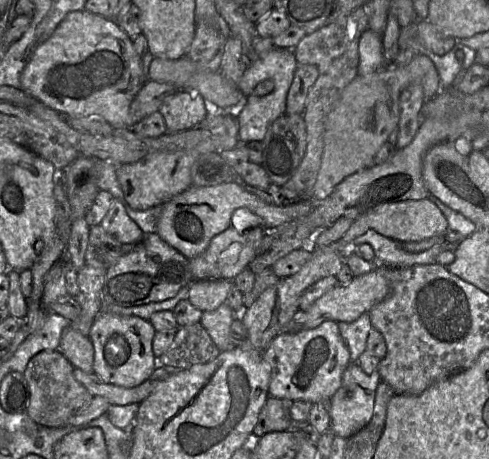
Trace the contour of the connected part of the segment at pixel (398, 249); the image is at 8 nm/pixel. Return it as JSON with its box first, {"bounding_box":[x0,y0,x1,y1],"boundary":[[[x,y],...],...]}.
{"bounding_box":[352,229,458,268],"boundary":[[[370,229],[364,234],[353,239],[352,244],[369,244],[375,254],[375,260],[381,266],[405,268],[414,265],[435,264],[438,255],[444,250],[455,251],[458,243],[439,244],[432,248],[419,252],[410,253],[405,251],[400,242],[385,237]]]}

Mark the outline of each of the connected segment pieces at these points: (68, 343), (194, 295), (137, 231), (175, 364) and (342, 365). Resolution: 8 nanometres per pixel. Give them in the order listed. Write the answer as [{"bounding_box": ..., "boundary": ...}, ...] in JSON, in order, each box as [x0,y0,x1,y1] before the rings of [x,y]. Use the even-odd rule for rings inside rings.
[{"bounding_box":[58,326,94,373],"boundary":[[[67,326],[60,339],[58,350],[69,360],[73,367],[86,373],[94,373],[94,348],[88,336],[75,328]]]},{"bounding_box":[187,280,231,312],"boundary":[[[230,280],[191,281],[187,300],[202,312],[213,311],[225,303],[231,286]]]},{"bounding_box":[100,198,145,245],"boundary":[[[113,198],[100,226],[124,245],[136,245],[145,235],[139,226],[128,216],[124,199],[122,201]]]},{"bounding_box":[157,323,220,371],"boundary":[[[200,323],[179,327],[170,347],[157,358],[157,365],[170,371],[189,369],[214,360],[220,351]]]},{"bounding_box":[263,321,350,404],"boundary":[[[324,321],[314,329],[279,333],[264,351],[263,360],[270,368],[269,396],[310,404],[329,401],[340,388],[343,372],[350,364],[349,350],[334,321]]]}]

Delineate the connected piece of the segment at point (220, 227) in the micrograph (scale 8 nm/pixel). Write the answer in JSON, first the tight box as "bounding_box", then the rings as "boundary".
{"bounding_box":[156,183,310,259],"boundary":[[[236,183],[190,186],[161,205],[156,232],[166,243],[187,259],[191,259],[204,253],[211,239],[231,226],[232,213],[238,208],[245,208],[250,212],[250,227],[260,226],[266,230],[276,228],[304,214],[308,215],[310,207],[310,200],[282,205],[264,203]]]}

